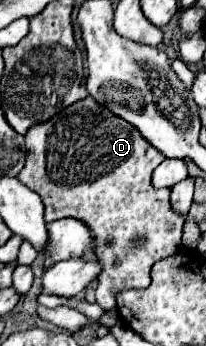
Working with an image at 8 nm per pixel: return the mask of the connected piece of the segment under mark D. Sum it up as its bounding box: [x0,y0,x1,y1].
[18,97,186,309]

